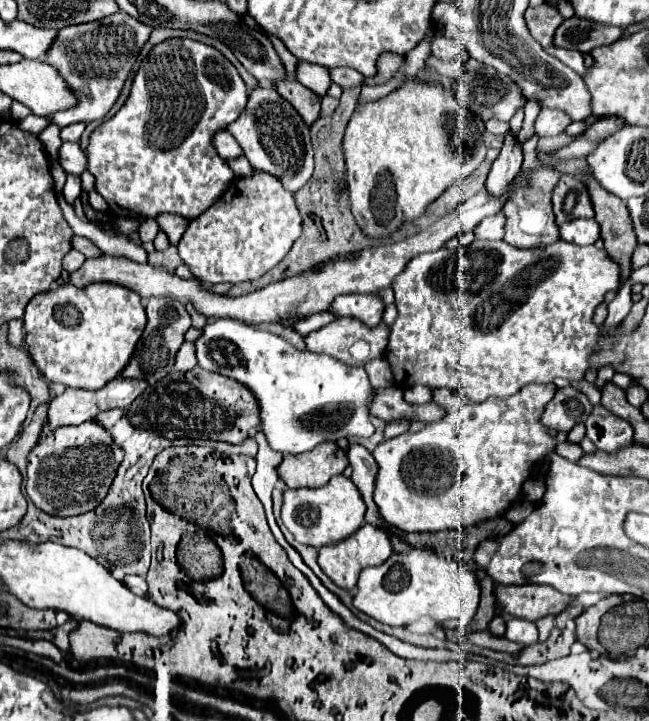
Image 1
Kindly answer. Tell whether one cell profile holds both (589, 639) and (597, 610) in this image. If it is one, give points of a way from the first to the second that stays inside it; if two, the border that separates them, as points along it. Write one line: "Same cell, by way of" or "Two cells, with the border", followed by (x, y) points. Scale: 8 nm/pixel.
Same cell, by way of (589, 625)

